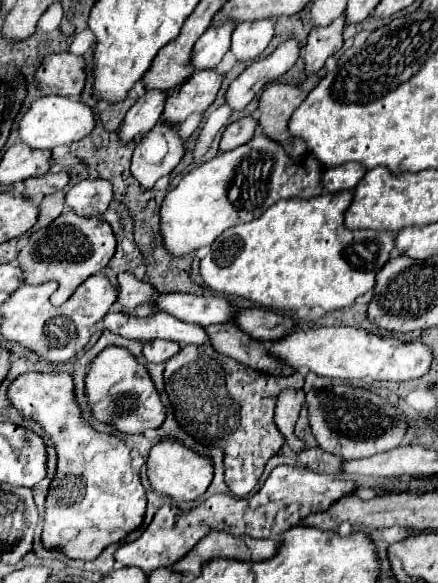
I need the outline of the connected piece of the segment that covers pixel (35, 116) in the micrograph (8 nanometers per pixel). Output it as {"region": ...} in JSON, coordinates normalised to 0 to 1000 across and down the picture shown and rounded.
{"region":[[[91,165],[87,172],[73,175],[64,192],[46,206],[41,233],[55,247],[64,247],[73,254],[119,257],[123,250],[164,247],[164,244],[201,233],[210,220],[215,220],[215,196],[196,178],[187,178],[178,172],[155,172],[146,165]]]}

